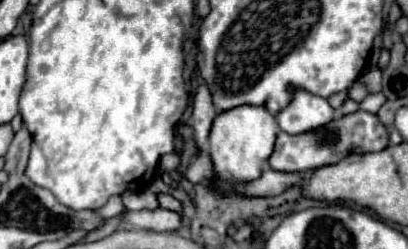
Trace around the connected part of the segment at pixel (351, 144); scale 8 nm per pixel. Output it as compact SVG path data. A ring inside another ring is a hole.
M358 110L354 114L334 118L328 126L316 128L314 132L304 132L298 136L290 136L286 132L280 132L268 164L272 166L272 170L308 172L308 170L316 170L318 166L324 166L324 164L334 164L352 152L384 150L388 146L388 142L390 142L390 134L388 134L386 126L378 120L378 116L364 112L364 110Z

